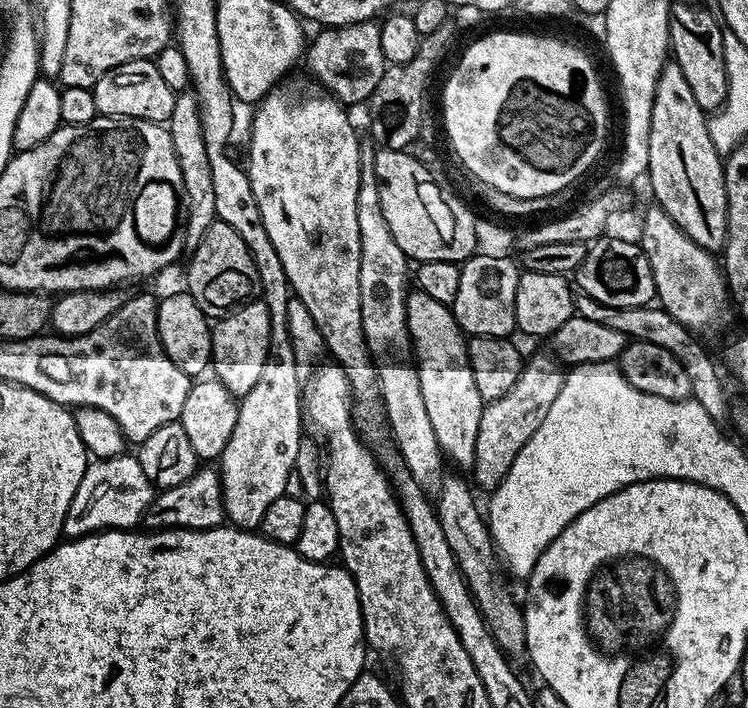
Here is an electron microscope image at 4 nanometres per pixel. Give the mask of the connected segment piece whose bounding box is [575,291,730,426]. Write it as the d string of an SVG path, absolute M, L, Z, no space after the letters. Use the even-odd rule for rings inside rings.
M577 291L575 293L575 298L575 315L581 316L582 318L590 318L590 322L598 322L601 326L610 326L610 330L618 330L626 338L641 340L642 342L654 342L654 346L662 346L662 350L670 350L670 354L674 354L674 358L678 358L678 362L682 362L686 374L690 374L691 399L696 400L698 406L702 406L702 410L706 410L706 414L710 414L710 418L714 418L716 424L721 426L727 425L727 420L729 423L730 412L728 416L728 392L724 389L724 380L720 377L720 372L716 369L716 364L712 361L711 354L704 349L705 341L697 336L696 333L691 332L686 326L682 326L682 322L678 322L678 318L674 318L665 308L659 306L645 306L642 308L602 306L602 302L594 302L594 298L590 298L582 291Z

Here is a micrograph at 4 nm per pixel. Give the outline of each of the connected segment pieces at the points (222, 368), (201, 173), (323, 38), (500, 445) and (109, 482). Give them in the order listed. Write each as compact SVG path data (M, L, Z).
M256 298L245 302L219 317L212 328L211 371L215 379L226 386L232 395L239 398L253 389L262 374L262 365L266 362L266 350L270 338L270 314L263 299Z
M185 90L176 97L172 117L166 121L170 138L174 142L174 154L178 158L178 170L182 170L182 182L186 186L186 223L184 247L191 250L202 242L202 234L216 219L214 206L214 182L210 178L210 158L206 154L206 142L200 125L200 101L195 92Z
M375 19L344 24L341 28L325 27L316 36L316 41L306 48L306 64L312 76L321 84L323 91L333 100L339 100L345 106L363 105L374 94L386 61L382 54L382 34L380 24Z
M536 354L525 361L518 381L502 396L489 401L483 410L478 424L475 462L472 467L473 481L486 492L495 491L502 478L513 465L518 451L538 432L546 418L547 411L554 404L554 399L564 385L565 373L558 368L559 363L551 356Z
M125 454L91 461L78 482L78 491L74 493L74 502L66 510L63 535L68 538L88 536L91 532L106 532L110 528L132 530L143 521L144 511L156 498L157 489L146 478L139 459L135 455Z

